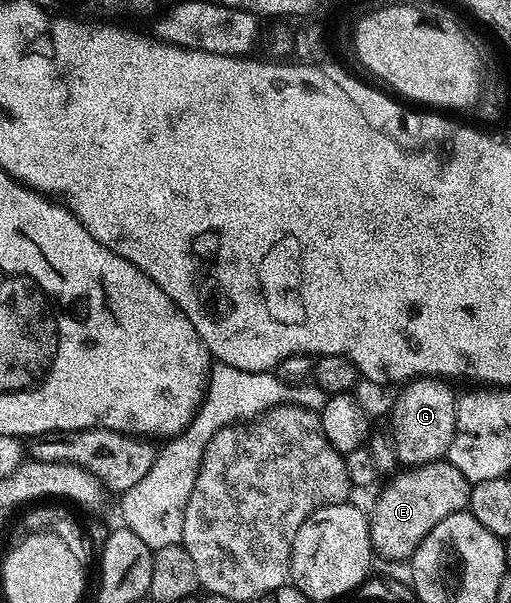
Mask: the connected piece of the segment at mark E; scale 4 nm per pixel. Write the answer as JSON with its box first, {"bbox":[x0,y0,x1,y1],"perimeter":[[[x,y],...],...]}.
{"bbox":[368,458,472,562],"perimeter":[[[446,458],[441,460],[433,460],[427,464],[415,464],[413,466],[403,467],[401,470],[395,471],[393,475],[389,477],[385,482],[386,485],[381,485],[378,488],[378,497],[376,498],[375,508],[368,513],[368,519],[370,521],[370,542],[375,553],[378,552],[386,560],[402,560],[402,562],[409,561],[410,557],[413,556],[414,551],[420,546],[420,542],[424,542],[424,538],[432,530],[432,526],[436,526],[436,522],[444,522],[444,518],[448,518],[448,514],[456,514],[457,512],[465,512],[470,506],[470,489],[472,487],[468,478],[464,478],[456,466],[449,463]]]}

